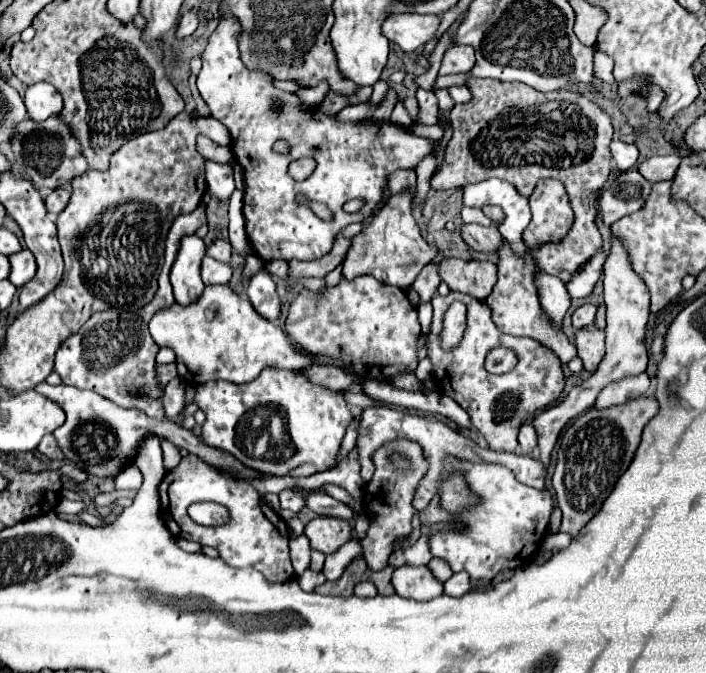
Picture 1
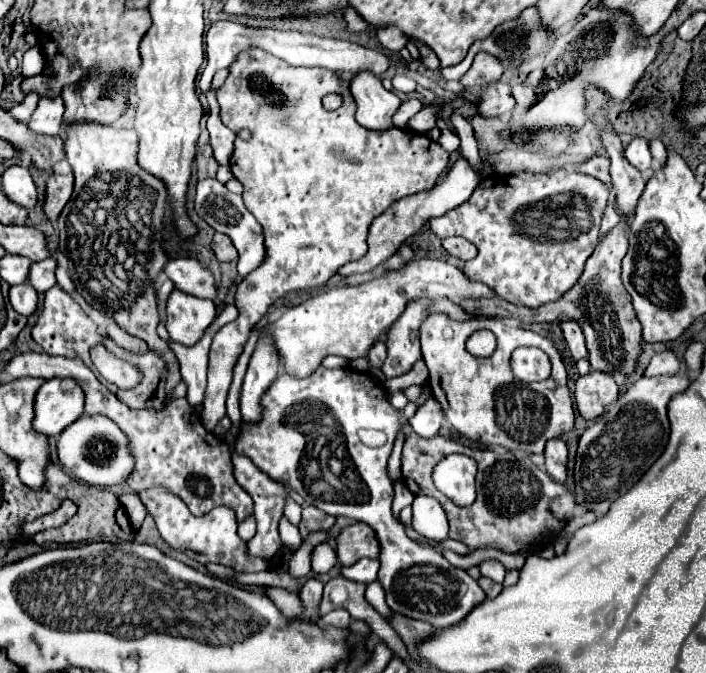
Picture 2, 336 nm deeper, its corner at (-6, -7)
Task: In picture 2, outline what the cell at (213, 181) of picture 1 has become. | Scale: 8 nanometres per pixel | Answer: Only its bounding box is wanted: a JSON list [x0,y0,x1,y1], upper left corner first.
[195,178,265,276]

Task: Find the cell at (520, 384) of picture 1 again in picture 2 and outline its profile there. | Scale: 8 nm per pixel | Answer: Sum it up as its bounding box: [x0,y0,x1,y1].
[421,312,575,454]

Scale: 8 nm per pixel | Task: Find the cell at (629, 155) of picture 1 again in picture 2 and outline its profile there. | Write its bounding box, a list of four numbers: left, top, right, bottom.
[625,138,651,170]

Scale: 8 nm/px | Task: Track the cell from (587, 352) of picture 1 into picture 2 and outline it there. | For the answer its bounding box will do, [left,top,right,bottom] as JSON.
[573,370,619,420]

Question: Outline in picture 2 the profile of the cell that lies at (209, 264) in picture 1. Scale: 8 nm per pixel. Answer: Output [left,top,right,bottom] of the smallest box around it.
[165,258,217,298]

